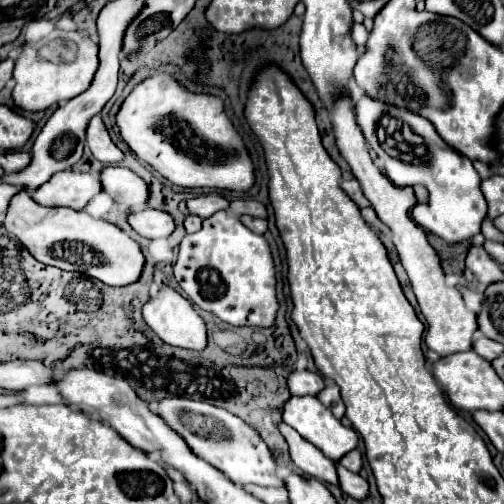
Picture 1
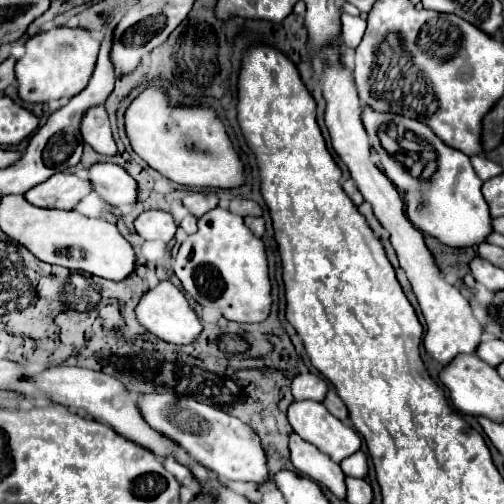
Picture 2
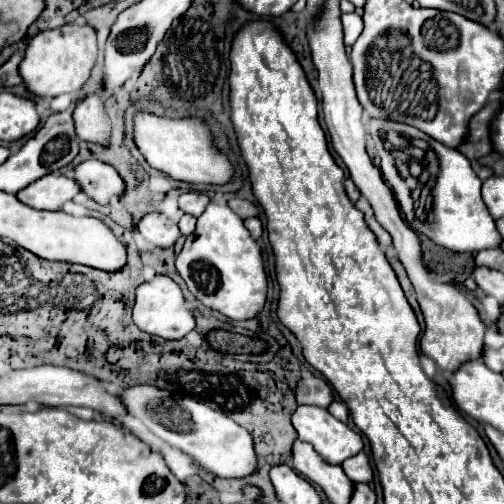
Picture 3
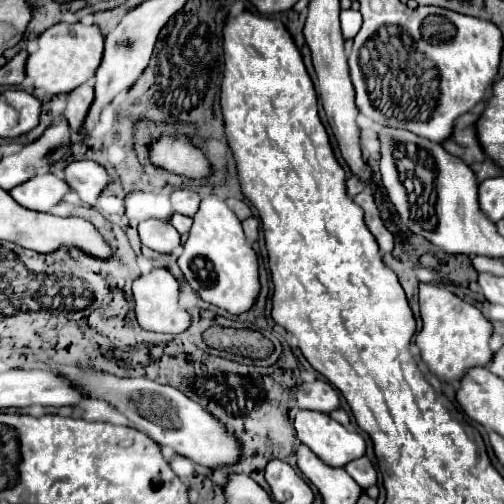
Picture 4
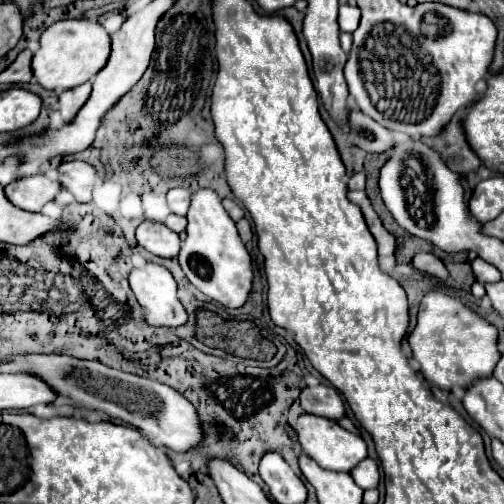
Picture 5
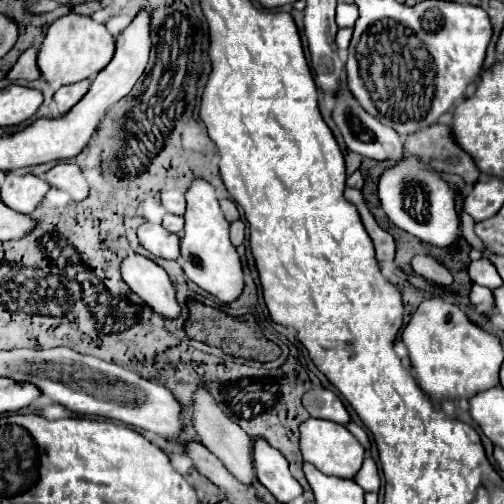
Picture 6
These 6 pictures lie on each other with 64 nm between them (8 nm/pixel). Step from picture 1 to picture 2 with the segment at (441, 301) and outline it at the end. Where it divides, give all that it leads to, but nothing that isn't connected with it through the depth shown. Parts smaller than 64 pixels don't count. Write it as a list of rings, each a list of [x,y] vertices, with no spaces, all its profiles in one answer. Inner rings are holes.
[[[326,44],[320,50],[318,58],[320,58],[320,68],[322,68],[320,70],[322,72],[320,74],[322,94],[326,100],[324,120],[326,120],[330,138],[332,138],[332,146],[334,146],[336,154],[342,158],[342,162],[346,164],[346,168],[350,170],[350,176],[356,182],[358,190],[362,192],[364,200],[372,204],[374,216],[378,218],[378,222],[390,232],[390,242],[396,250],[400,266],[404,268],[404,272],[412,284],[412,290],[418,298],[418,304],[420,304],[424,320],[426,320],[426,336],[424,336],[426,352],[442,366],[450,364],[458,354],[476,354],[476,348],[478,348],[478,344],[482,340],[482,332],[484,332],[480,322],[474,318],[472,308],[470,308],[468,300],[462,296],[462,292],[456,286],[442,280],[440,270],[434,264],[434,258],[424,244],[422,232],[418,228],[414,228],[404,214],[402,196],[370,158],[368,134],[362,124],[362,104],[356,94],[352,70],[344,62],[342,48],[338,44]]]

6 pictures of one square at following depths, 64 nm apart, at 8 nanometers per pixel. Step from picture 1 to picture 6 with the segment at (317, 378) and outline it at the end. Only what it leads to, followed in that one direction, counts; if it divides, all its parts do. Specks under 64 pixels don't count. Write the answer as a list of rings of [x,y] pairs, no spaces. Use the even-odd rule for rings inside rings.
[[[320,388],[320,390],[310,390],[306,392],[306,396],[302,398],[304,408],[310,412],[312,418],[322,418],[322,420],[332,420],[338,424],[348,424],[350,422],[350,414],[344,408],[344,404],[340,402],[340,398],[336,396],[336,392]]]

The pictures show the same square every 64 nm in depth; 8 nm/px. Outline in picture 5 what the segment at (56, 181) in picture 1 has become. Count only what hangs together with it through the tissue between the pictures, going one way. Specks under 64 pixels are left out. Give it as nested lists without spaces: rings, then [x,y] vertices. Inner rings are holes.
[[[26,176],[14,180],[14,184],[4,186],[4,194],[16,208],[28,212],[40,212],[40,208],[50,202],[60,192],[60,184],[46,176]]]

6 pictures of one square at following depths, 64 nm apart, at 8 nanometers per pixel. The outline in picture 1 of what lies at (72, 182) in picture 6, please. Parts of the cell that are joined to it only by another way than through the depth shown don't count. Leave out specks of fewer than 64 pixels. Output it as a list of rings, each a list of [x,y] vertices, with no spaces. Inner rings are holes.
[[[104,166],[100,172],[102,192],[112,196],[116,202],[130,206],[134,210],[142,210],[148,198],[146,182],[136,176],[132,170],[124,166]]]

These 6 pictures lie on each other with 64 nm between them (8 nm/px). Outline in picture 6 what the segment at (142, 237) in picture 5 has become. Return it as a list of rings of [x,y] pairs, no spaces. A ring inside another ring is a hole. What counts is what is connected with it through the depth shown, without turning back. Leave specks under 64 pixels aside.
[[[144,222],[138,228],[138,240],[154,256],[160,256],[166,260],[180,258],[180,238],[176,234],[164,230],[160,224]]]

